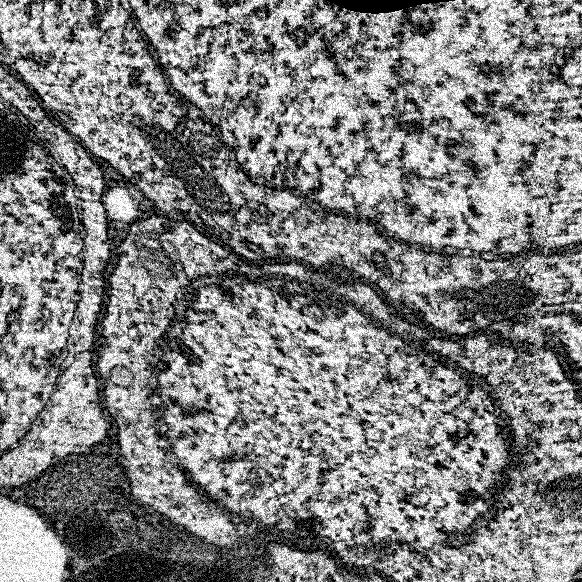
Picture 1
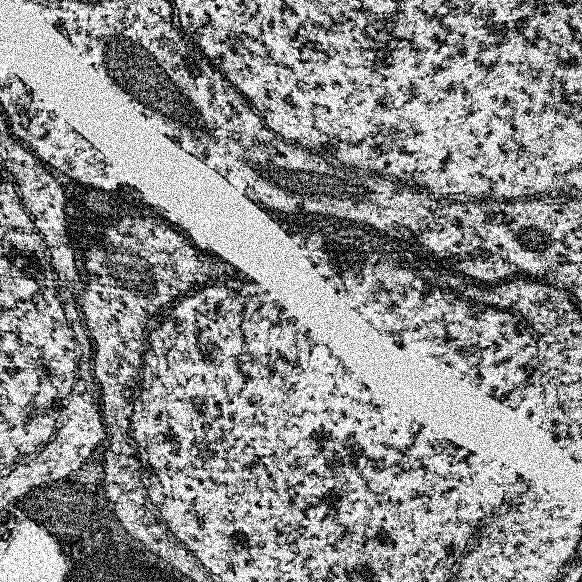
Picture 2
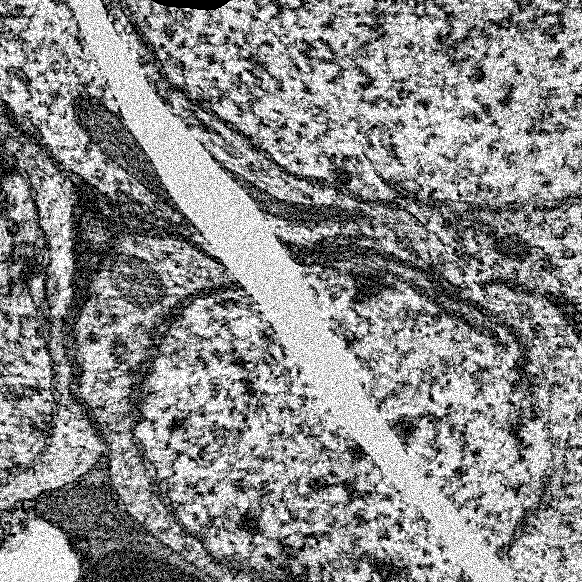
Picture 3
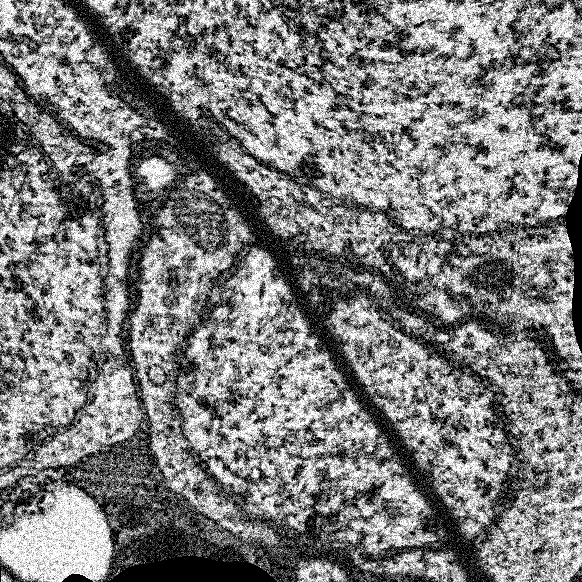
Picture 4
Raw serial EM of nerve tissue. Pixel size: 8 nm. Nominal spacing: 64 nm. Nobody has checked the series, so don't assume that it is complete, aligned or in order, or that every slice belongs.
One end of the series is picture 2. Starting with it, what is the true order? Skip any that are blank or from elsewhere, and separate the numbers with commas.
2, 3, 4, 1

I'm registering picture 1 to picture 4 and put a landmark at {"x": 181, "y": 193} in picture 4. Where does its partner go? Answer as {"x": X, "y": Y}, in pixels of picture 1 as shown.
{"x": 135, "y": 226}

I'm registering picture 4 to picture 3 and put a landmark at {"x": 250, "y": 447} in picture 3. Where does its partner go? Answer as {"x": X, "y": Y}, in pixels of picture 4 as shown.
{"x": 274, "y": 428}

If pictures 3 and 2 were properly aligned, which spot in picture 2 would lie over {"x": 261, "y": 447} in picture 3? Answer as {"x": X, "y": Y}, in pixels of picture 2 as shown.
{"x": 247, "y": 468}

